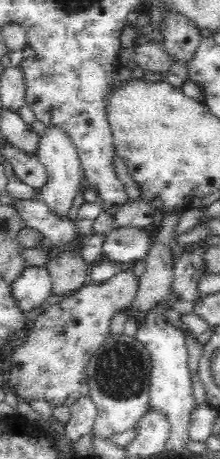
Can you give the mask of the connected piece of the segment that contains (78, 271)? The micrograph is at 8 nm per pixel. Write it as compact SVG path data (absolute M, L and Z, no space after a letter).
M76 247L54 256L46 266L54 284L54 295L68 295L81 289L88 277L88 264Z

